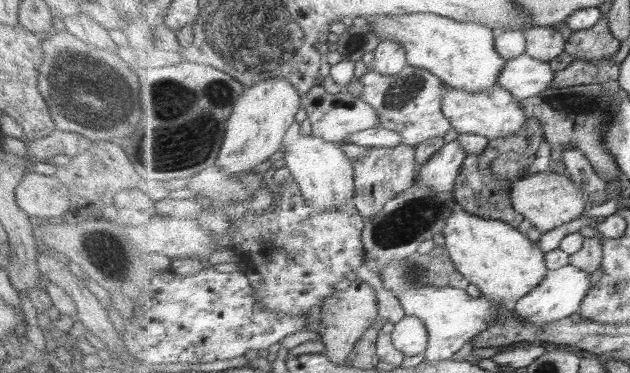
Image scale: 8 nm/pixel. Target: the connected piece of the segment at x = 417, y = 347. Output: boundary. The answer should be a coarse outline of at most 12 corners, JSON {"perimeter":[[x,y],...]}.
{"perimeter":[[407,315],[395,324],[393,342],[406,357],[428,347],[427,327]]}

